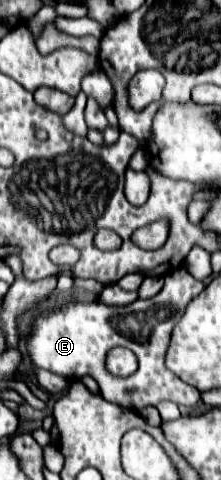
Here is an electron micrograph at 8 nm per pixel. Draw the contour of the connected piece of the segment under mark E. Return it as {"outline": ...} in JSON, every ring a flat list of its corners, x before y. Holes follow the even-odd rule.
{"outline":[[177,268,175,272,169,272,165,276,165,286,163,290,149,298,149,300,135,300,129,306,105,306,101,302,71,302,67,306,63,306,61,310,51,310,47,312,43,318,39,318,35,322,35,328,27,340,27,352,31,356,31,360,35,362,35,366,45,368,53,374,59,374,67,380,75,380,81,378,85,374,93,376,99,382,101,388,101,396,105,400,111,400,115,404,123,404,123,408,135,408,135,412,139,412,141,408,149,406,149,404,157,404,161,400,171,400,175,404,183,404,183,406,195,406,199,402,199,392,197,388,185,384,183,380,179,380,179,376,175,376,171,370,167,370,165,366,165,352,169,346,169,338,171,338,171,328,179,322,179,318,185,312,185,306,205,288,205,284,197,278,193,278,185,268],[115,346,121,348,129,348,135,356,137,356,137,370,131,376,113,376,111,372,107,372,105,366,105,358,107,352]]}

